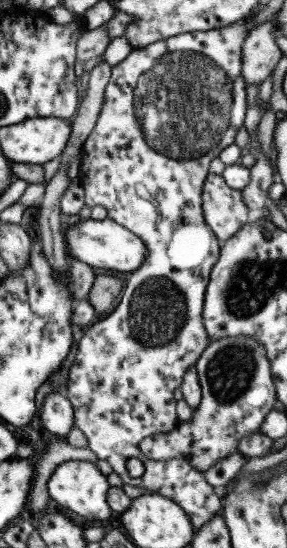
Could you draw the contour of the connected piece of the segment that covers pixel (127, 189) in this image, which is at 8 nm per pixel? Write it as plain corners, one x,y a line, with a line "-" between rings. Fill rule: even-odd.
250,22
231,23
223,28
208,31
184,32
183,34
148,44
143,48
133,49
129,56
125,57
117,66
111,69
109,84
104,92
104,103
96,120
96,125
83,143
80,157
80,173
77,179
85,190
85,205
88,207
103,206
107,209
107,218
127,228
133,235
139,236
145,244
145,260
143,264
133,273
125,277
125,288
122,291
121,302
115,310
102,321
97,320
90,327
84,329
84,335
76,344
77,354
75,361
70,367
70,379
67,380
67,398
74,408
74,424
83,432
88,440
88,448
97,458
107,460
115,474
119,474
124,484
131,486
143,486
152,493
160,494
165,498
176,502
191,519
194,532
200,530
201,526
212,519
223,504
221,498
214,488
206,481
203,472
193,468
185,458
169,460
153,460
143,455
140,450
140,442
153,435
163,435
177,429
180,418
177,416
175,390
180,388
183,375
189,367
193,367
201,353
210,345
208,334
203,325
204,294
210,279
210,272
220,256
221,242
211,232
209,225
203,218
201,194
205,180
209,176
209,162
215,160
220,152
234,143
235,134
245,120
247,105
247,84
242,71
242,48
250,29
-
138,458
145,466
145,472
134,478
127,471
127,460

